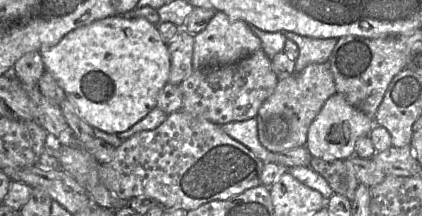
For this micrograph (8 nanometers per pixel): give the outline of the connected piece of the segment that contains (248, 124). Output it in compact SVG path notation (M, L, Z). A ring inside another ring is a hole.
M256 118L230 122L221 125L222 130L231 138L250 149L264 163L277 163L276 153L267 150L258 139Z

